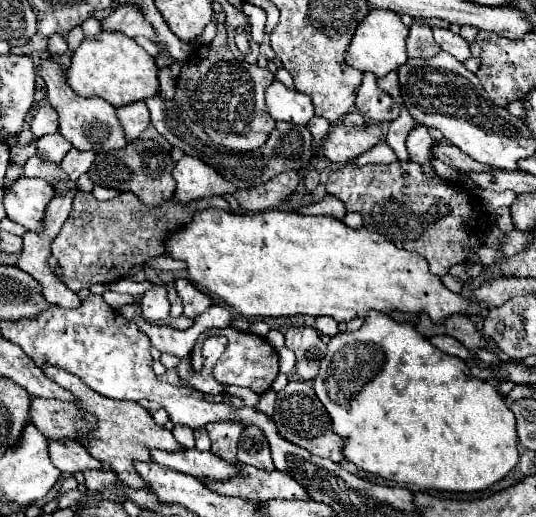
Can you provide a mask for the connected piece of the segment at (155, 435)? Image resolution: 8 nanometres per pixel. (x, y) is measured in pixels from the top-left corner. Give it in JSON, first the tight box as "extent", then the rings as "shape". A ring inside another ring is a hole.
{"extent":[43,365,177,489],"shape":[[[43,365],[43,371],[49,379],[53,379],[55,383],[59,383],[63,389],[71,391],[73,397],[75,397],[75,405],[77,409],[81,409],[83,413],[91,413],[97,417],[97,423],[95,423],[95,431],[91,429],[89,433],[85,433],[81,437],[81,445],[87,447],[87,451],[91,455],[95,455],[95,459],[99,459],[105,467],[109,467],[111,471],[117,473],[117,477],[127,485],[127,487],[133,487],[133,489],[145,489],[145,483],[139,479],[135,467],[133,467],[133,461],[139,459],[139,461],[149,461],[149,449],[163,449],[163,451],[177,451],[177,441],[173,437],[171,431],[167,431],[165,427],[159,427],[151,413],[147,409],[143,409],[139,403],[135,401],[115,401],[115,399],[109,399],[109,397],[103,397],[95,391],[91,391],[79,377],[63,371],[63,369],[57,369],[53,365]]]}

